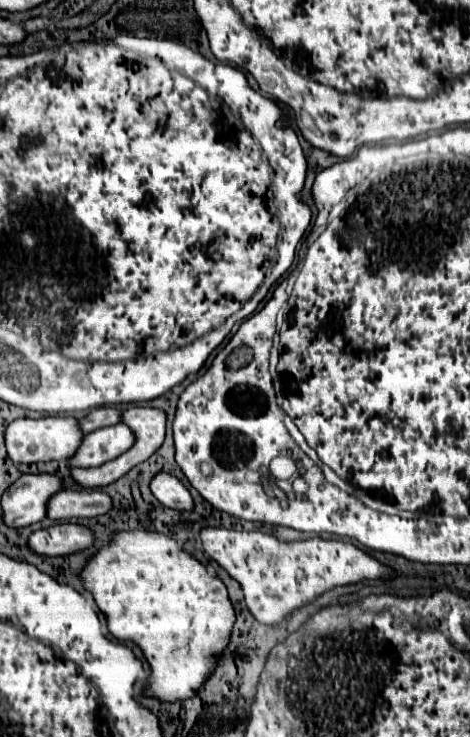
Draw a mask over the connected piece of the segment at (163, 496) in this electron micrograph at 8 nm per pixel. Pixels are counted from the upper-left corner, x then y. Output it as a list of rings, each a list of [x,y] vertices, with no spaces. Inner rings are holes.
[[[159,473],[151,481],[151,491],[159,499],[161,505],[175,509],[175,511],[193,511],[193,497],[185,489],[185,485],[167,473]]]

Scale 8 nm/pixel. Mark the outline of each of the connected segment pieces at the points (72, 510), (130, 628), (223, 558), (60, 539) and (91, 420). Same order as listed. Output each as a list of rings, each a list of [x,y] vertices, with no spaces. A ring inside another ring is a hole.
[[[97,489],[61,491],[49,501],[49,519],[79,519],[99,517],[113,509],[113,499]]]
[[[153,531],[117,533],[115,539],[107,547],[101,547],[89,561],[87,569],[83,571],[83,581],[95,595],[99,609],[107,615],[111,635],[117,639],[129,639],[143,649],[151,665],[151,677],[145,693],[163,701],[193,697],[199,685],[203,685],[205,677],[209,677],[213,671],[215,657],[225,649],[235,623],[235,613],[233,607],[227,605],[227,589],[223,581],[219,577],[211,577],[205,565],[185,553],[175,539]]]
[[[203,529],[203,549],[213,557],[235,581],[241,583],[249,611],[259,623],[275,625],[283,621],[287,613],[321,595],[337,585],[357,583],[361,579],[393,577],[377,559],[367,555],[345,541],[307,539],[295,543],[281,543],[275,537],[259,531],[235,531],[235,529]]]
[[[63,523],[29,537],[29,547],[41,555],[71,555],[95,545],[95,535],[87,525]]]
[[[99,407],[99,409],[93,409],[91,413],[87,413],[81,419],[81,429],[83,429],[83,433],[91,433],[91,431],[101,429],[101,427],[117,425],[117,423],[121,423],[121,415],[123,415],[123,411],[117,409],[117,407]]]

